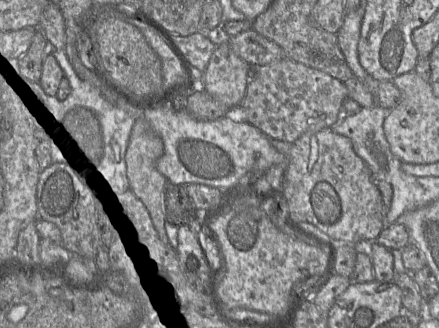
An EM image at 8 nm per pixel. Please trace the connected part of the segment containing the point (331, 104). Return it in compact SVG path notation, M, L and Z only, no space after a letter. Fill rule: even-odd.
M283 58L261 66L257 77L249 81L240 105L247 121L268 138L294 143L305 133L316 133L331 128L343 116L342 104L346 98L349 98L348 89L342 81L292 59Z

